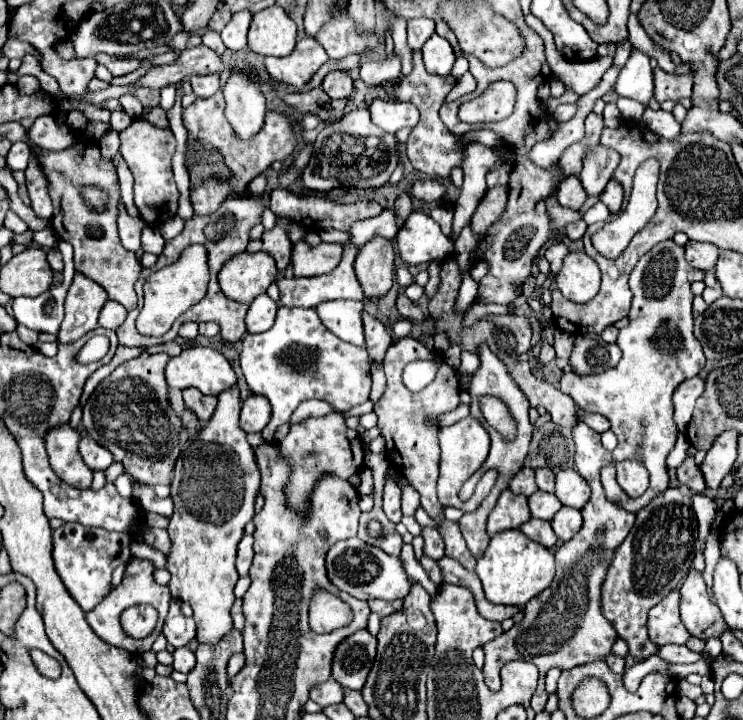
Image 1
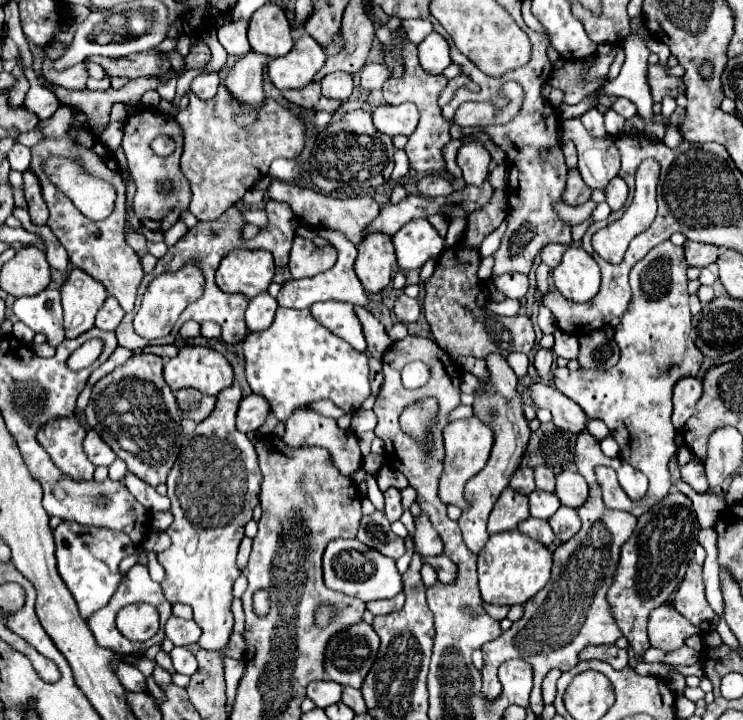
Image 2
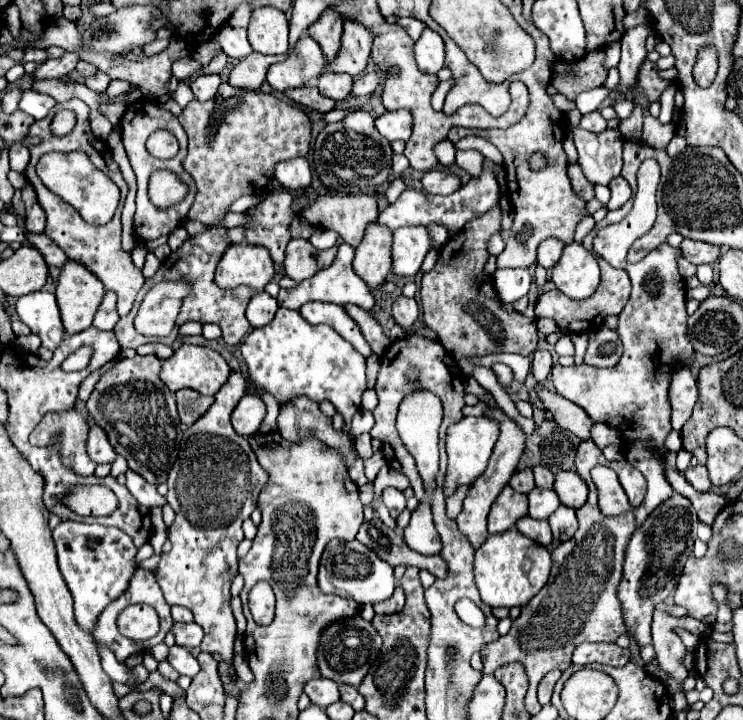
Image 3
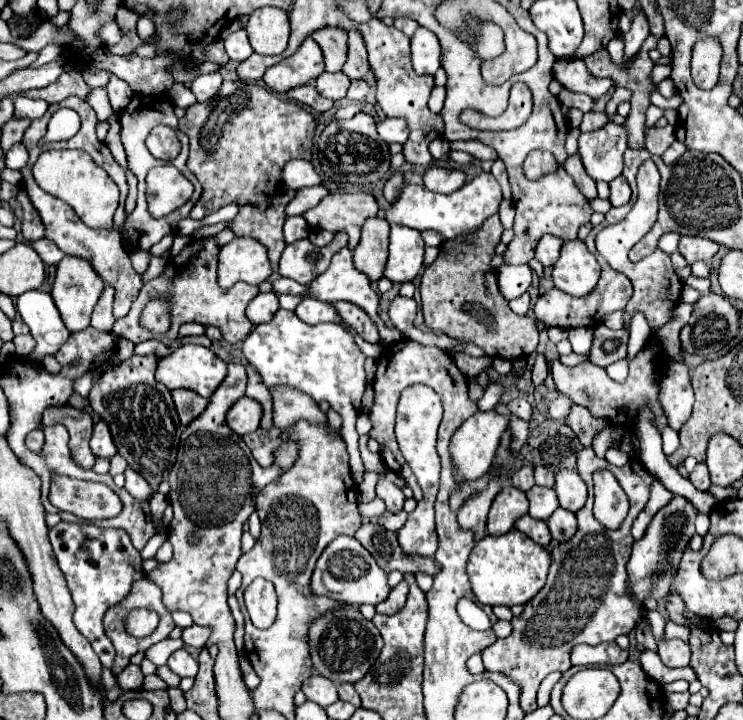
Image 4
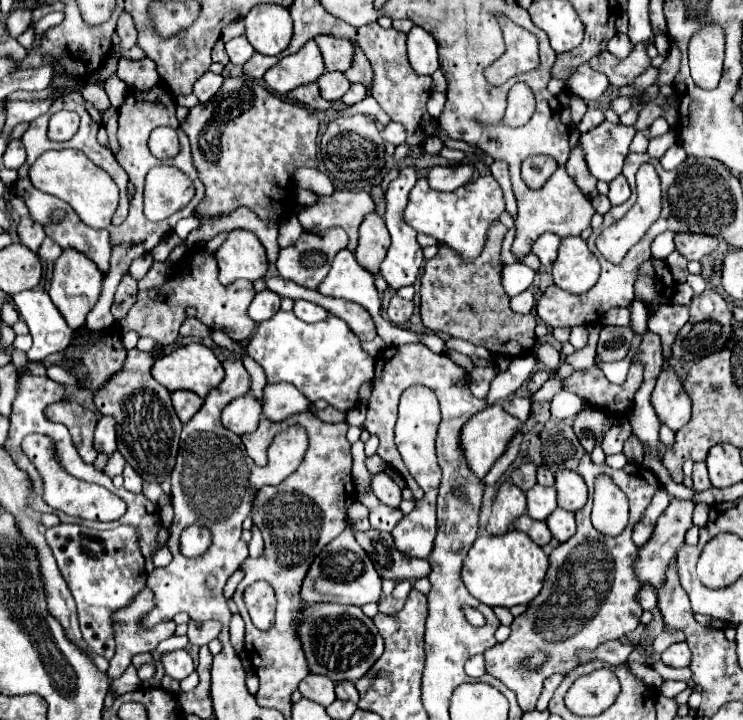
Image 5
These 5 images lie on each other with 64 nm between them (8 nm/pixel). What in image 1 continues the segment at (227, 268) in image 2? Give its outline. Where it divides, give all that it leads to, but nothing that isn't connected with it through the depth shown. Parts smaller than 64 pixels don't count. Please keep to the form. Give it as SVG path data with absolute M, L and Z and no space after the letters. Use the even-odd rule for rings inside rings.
M242 252L224 264L218 280L222 292L230 300L250 304L258 294L266 292L266 288L276 280L276 274L278 270L272 256L264 252Z

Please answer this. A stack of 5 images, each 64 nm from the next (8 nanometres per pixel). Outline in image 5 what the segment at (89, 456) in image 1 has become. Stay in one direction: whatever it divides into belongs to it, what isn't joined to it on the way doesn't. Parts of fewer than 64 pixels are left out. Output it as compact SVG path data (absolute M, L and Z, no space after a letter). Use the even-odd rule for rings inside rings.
M102 416L98 420L96 432L94 432L94 448L102 454L112 454L116 450L116 432L110 416Z

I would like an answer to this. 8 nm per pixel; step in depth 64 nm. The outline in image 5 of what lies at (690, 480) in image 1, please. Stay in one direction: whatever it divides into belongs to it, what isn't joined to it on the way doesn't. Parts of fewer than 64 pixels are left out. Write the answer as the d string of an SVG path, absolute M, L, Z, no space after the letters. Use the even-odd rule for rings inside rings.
M696 462L696 464L694 464L692 482L694 482L694 488L696 488L696 490L706 490L706 488L710 488L710 478L708 478L708 470L706 470L706 462Z

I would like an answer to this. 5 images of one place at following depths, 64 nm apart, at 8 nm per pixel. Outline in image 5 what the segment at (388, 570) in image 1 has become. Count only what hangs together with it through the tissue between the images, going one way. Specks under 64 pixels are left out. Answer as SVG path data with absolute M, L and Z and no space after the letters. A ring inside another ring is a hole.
M348 528L348 532L342 532L336 540L332 540L324 552L314 560L312 568L308 570L308 578L304 578L302 584L302 600L306 604L314 602L326 602L328 598L338 600L338 604L354 604L364 606L368 602L378 602L382 596L382 576L374 568L368 554L360 548L360 544L354 538L354 532Z

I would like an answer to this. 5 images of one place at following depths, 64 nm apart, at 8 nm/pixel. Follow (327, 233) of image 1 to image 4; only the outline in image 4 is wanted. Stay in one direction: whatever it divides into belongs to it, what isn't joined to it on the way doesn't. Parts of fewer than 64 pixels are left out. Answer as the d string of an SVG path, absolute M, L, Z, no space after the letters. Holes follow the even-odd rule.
M342 248L334 254L328 270L324 274L320 274L316 280L312 280L308 286L306 286L306 292L308 292L308 298L314 298L314 300L320 300L320 302L340 302L340 300L346 300L346 302L352 302L356 306L360 306L376 324L378 324L378 330L380 330L380 336L386 344L394 344L398 340L404 338L402 332L398 332L396 328L388 328L380 316L378 316L378 294L374 290L374 286L370 284L370 280L358 272L352 264L352 252L348 248ZM280 294L278 300L280 300L280 308L286 308L286 310L294 310L302 300L306 298L306 294L300 294L300 296L290 296L290 294Z

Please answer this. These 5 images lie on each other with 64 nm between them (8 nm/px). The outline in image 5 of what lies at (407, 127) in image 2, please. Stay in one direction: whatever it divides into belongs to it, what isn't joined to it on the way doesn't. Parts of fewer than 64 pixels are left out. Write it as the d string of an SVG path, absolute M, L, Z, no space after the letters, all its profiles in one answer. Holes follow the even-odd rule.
M388 122L382 130L380 130L380 136L386 140L386 142L392 142L392 144L404 144L406 142L406 128L400 124L400 122Z

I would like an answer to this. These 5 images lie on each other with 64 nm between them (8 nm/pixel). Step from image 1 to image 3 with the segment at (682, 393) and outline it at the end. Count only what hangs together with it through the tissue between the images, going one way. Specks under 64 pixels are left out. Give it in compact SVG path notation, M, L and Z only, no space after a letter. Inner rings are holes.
M680 368L670 384L670 404L672 404L672 428L682 430L684 422L692 416L692 408L698 400L696 378L688 368Z

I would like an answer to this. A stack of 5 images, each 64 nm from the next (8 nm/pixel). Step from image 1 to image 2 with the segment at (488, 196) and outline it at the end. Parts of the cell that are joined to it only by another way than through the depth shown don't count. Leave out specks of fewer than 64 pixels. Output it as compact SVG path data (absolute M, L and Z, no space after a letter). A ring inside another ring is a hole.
M494 190L490 202L472 212L468 216L468 228L464 232L464 238L460 244L444 250L444 254L436 262L436 270L432 278L426 282L426 298L424 298L424 314L432 328L432 335L436 338L436 344L448 352L450 356L476 356L484 358L490 352L496 352L500 356L508 356L512 352L530 352L534 348L534 328L528 316L516 314L512 318L496 316L492 312L486 312L482 306L486 304L484 288L478 284L478 264L480 264L480 252L478 246L486 238L486 234L494 232L506 218L506 192Z

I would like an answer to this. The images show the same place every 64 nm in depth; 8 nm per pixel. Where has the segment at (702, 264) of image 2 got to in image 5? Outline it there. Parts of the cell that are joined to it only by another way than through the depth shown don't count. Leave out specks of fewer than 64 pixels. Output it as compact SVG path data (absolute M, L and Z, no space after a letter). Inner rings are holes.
M676 234L676 250L686 260L702 260L710 252L718 248L718 240L714 236L704 234Z

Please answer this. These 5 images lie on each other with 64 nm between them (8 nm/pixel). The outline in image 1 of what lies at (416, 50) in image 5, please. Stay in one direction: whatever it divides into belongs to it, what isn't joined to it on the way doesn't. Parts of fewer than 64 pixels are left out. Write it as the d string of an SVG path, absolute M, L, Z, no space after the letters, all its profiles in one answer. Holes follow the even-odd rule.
M434 34L422 48L424 54L424 64L426 70L430 74L438 74L438 76L450 76L452 66L454 66L454 50L450 46L450 42L446 38L440 38L438 34Z

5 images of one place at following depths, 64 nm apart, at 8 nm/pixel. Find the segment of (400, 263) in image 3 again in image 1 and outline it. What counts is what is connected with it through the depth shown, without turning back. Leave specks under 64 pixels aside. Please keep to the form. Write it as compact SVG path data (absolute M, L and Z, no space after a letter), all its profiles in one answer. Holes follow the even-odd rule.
M412 212L396 236L400 256L408 264L444 260L454 252L454 244L442 234L436 220L424 212Z

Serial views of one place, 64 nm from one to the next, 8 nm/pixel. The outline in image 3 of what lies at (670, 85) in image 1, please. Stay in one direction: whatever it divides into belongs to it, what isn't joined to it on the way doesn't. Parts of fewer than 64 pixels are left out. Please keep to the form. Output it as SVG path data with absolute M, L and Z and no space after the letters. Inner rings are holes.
M650 60L644 62L644 68L640 68L640 80L638 80L640 90L648 96L648 100L658 100L664 88L670 86L670 80L664 80L658 76L658 66Z

